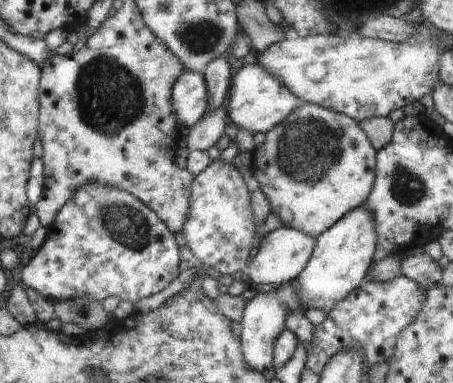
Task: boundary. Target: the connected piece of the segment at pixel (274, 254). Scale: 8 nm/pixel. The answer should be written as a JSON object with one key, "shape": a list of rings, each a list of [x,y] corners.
{"shape":[[[281,226],[269,232],[261,241],[257,255],[249,265],[249,271],[245,274],[246,281],[255,288],[279,288],[289,281],[293,281],[307,265],[315,247],[316,237],[311,237],[303,231],[297,231],[289,226]]]}

